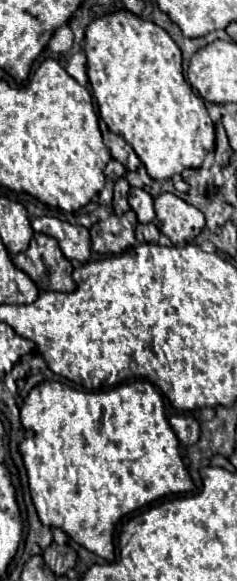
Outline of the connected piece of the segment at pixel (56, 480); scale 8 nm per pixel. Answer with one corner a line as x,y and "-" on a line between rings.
149,380
125,382
107,392
83,392
67,384
45,382
29,392
21,408
21,424
25,438
19,450
41,522
65,530
77,544
105,560
115,556
113,530
125,514
163,496
185,494
195,488
179,452
179,438
165,418
163,398

